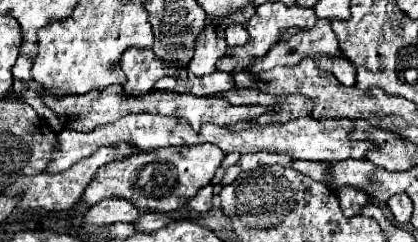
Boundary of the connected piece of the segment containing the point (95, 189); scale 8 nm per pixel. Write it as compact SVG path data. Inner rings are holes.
M182 145L162 147L150 153L126 157L122 161L112 161L98 169L84 191L84 201L94 205L106 197L124 197L130 199L140 211L170 213L184 207L204 185L212 181L224 157L226 153L218 151L214 145Z

